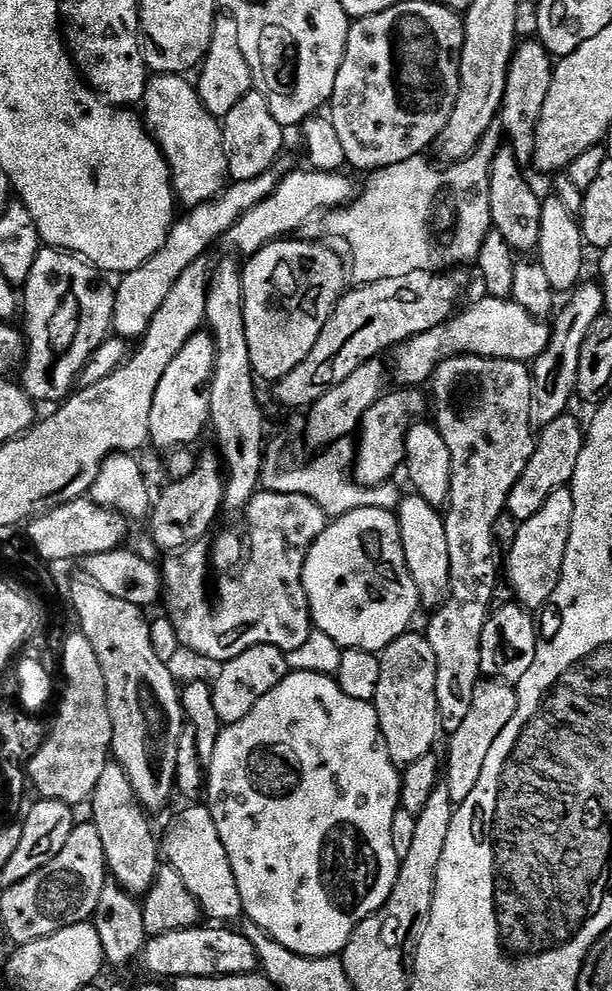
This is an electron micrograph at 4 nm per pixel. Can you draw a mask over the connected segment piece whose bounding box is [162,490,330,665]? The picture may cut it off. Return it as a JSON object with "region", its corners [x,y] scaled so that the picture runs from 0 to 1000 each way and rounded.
{"region":[[[430,494],[420,495],[405,508],[404,521],[405,537],[412,540],[408,560],[397,566],[391,576],[361,584],[366,586],[359,589],[359,598],[348,609],[340,606],[343,549],[338,544],[317,547],[307,553],[266,562],[265,609],[266,613],[275,613],[271,624],[291,640],[296,655],[307,657],[309,654],[340,666],[353,666],[355,671],[389,664],[389,660],[423,650],[454,652],[464,659],[480,657],[487,652],[493,652],[513,637],[510,617],[503,615],[503,604],[497,598],[497,568],[507,551],[536,532],[539,522],[515,507],[493,498],[454,498]]]}

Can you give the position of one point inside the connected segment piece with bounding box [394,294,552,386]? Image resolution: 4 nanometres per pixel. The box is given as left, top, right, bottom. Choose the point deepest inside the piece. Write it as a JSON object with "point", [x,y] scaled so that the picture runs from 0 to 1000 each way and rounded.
{"point":[820,332]}

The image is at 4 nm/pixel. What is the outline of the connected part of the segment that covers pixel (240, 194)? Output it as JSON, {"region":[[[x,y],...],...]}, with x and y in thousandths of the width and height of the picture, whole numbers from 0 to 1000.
{"region":[[[469,159],[453,161],[438,173],[431,173],[422,180],[381,183],[371,187],[353,201],[342,205],[330,205],[324,209],[306,211],[283,223],[279,232],[258,256],[247,258],[232,268],[201,275],[194,280],[196,288],[188,288],[190,304],[183,318],[183,335],[216,343],[234,339],[237,333],[252,325],[252,317],[258,317],[258,309],[271,305],[278,293],[288,282],[319,262],[335,257],[333,253],[351,244],[371,237],[374,231],[392,222],[394,217],[407,214],[415,208],[428,204],[448,194],[461,181],[479,173],[480,165]]]}

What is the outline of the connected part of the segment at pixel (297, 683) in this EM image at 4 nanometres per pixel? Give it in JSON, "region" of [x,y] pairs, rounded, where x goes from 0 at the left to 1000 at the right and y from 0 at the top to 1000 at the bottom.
{"region":[[[472,677],[469,684],[454,688],[435,704],[395,725],[395,729],[371,732],[350,753],[346,766],[337,771],[337,814],[356,834],[356,846],[369,854],[369,866],[376,866],[376,878],[382,878],[382,890],[389,890],[389,902],[395,906],[397,923],[420,932],[451,954],[480,963],[528,966],[556,965],[572,951],[578,938],[605,922],[611,922],[637,906],[657,865],[644,862],[644,821],[654,816],[655,776],[637,765],[631,745],[621,736],[613,709],[572,704],[552,692],[541,681],[507,677]]]}

